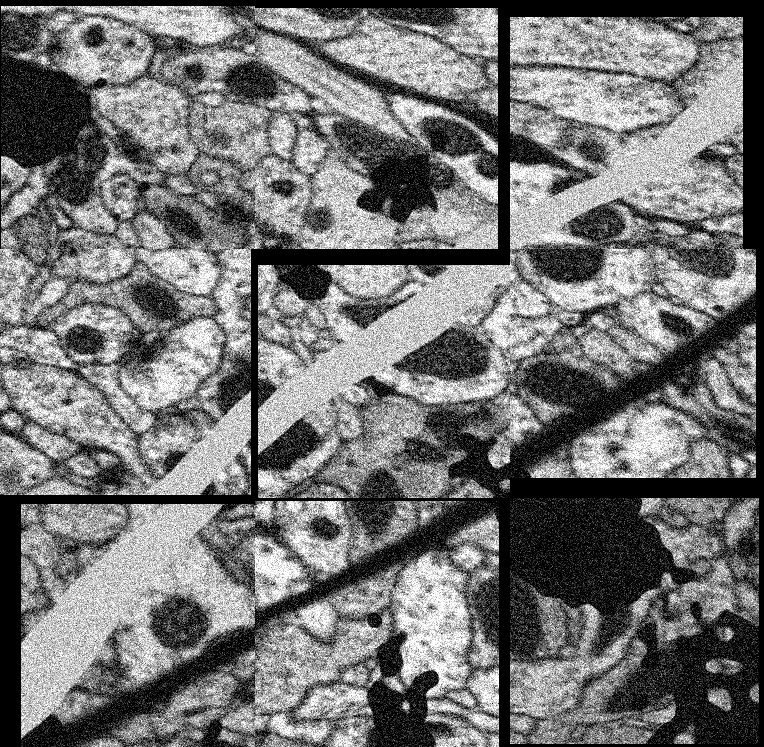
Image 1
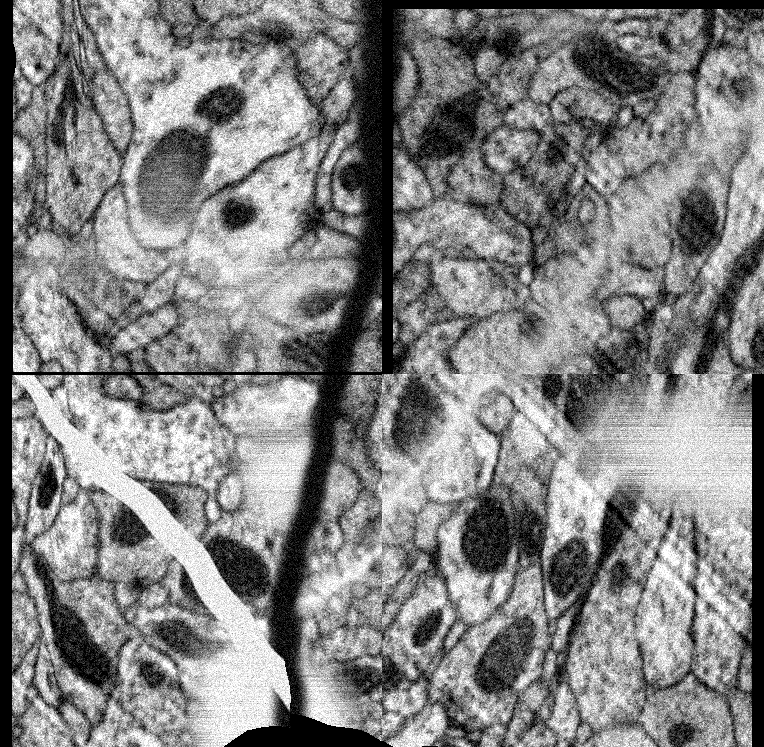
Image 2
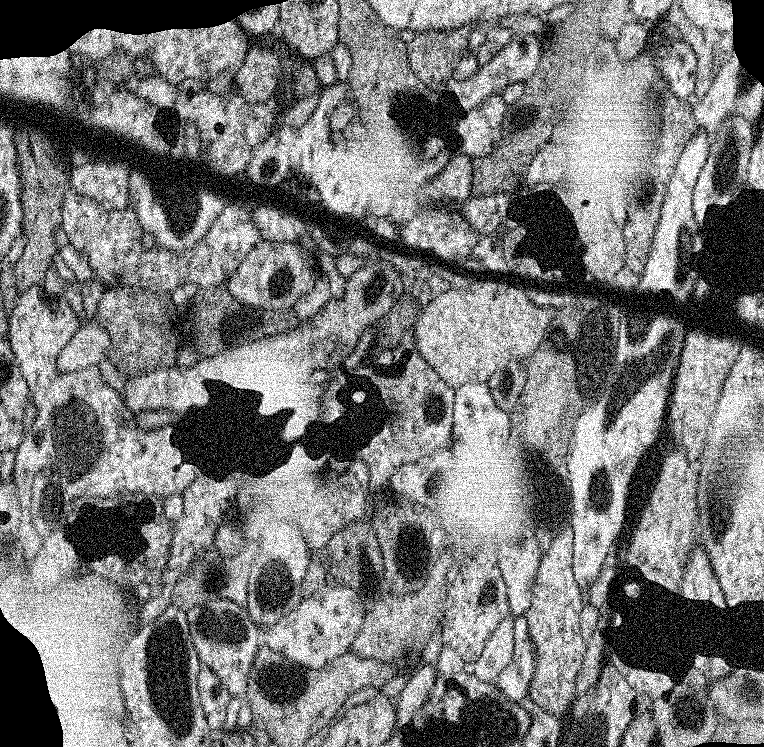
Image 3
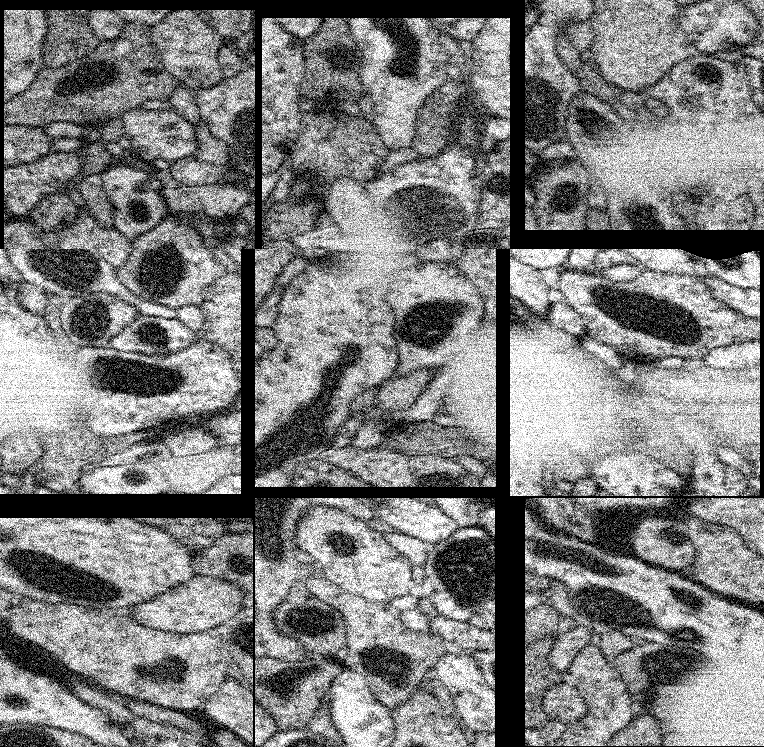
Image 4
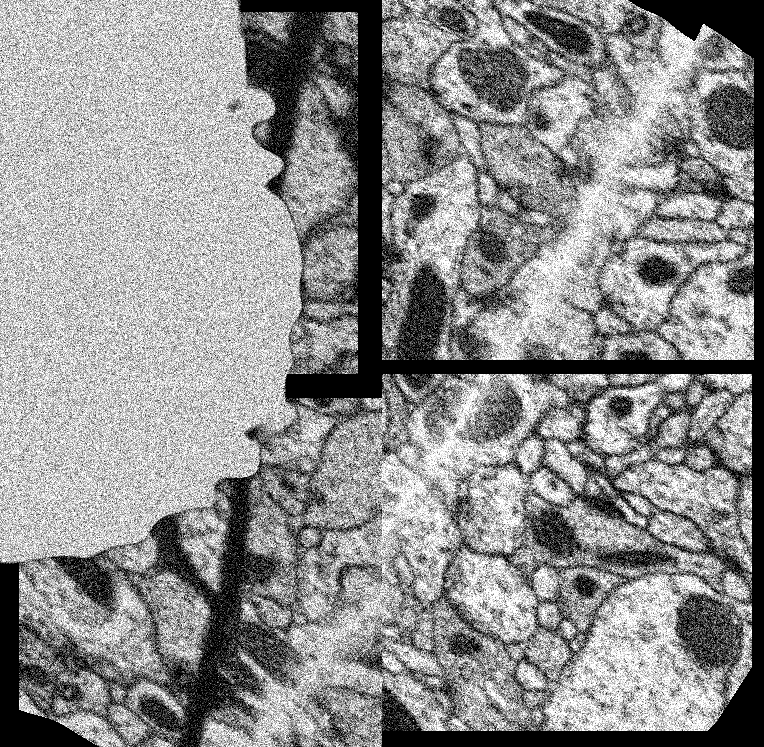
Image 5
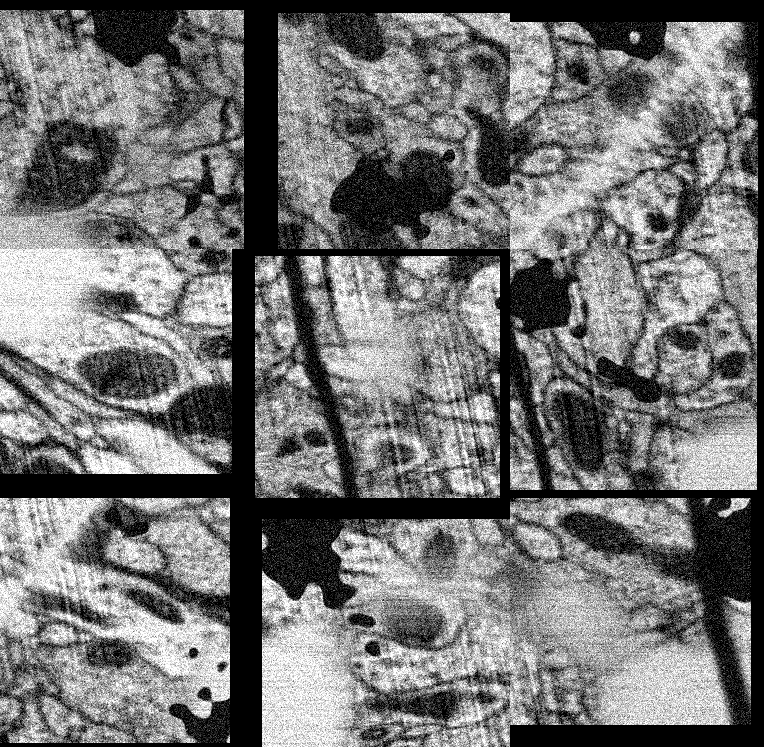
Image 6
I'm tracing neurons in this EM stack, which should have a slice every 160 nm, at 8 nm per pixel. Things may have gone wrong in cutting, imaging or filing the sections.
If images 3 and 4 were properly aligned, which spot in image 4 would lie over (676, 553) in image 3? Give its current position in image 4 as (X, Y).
(100, 628)

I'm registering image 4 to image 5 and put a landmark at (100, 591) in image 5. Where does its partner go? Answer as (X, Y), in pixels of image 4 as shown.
(40, 570)

